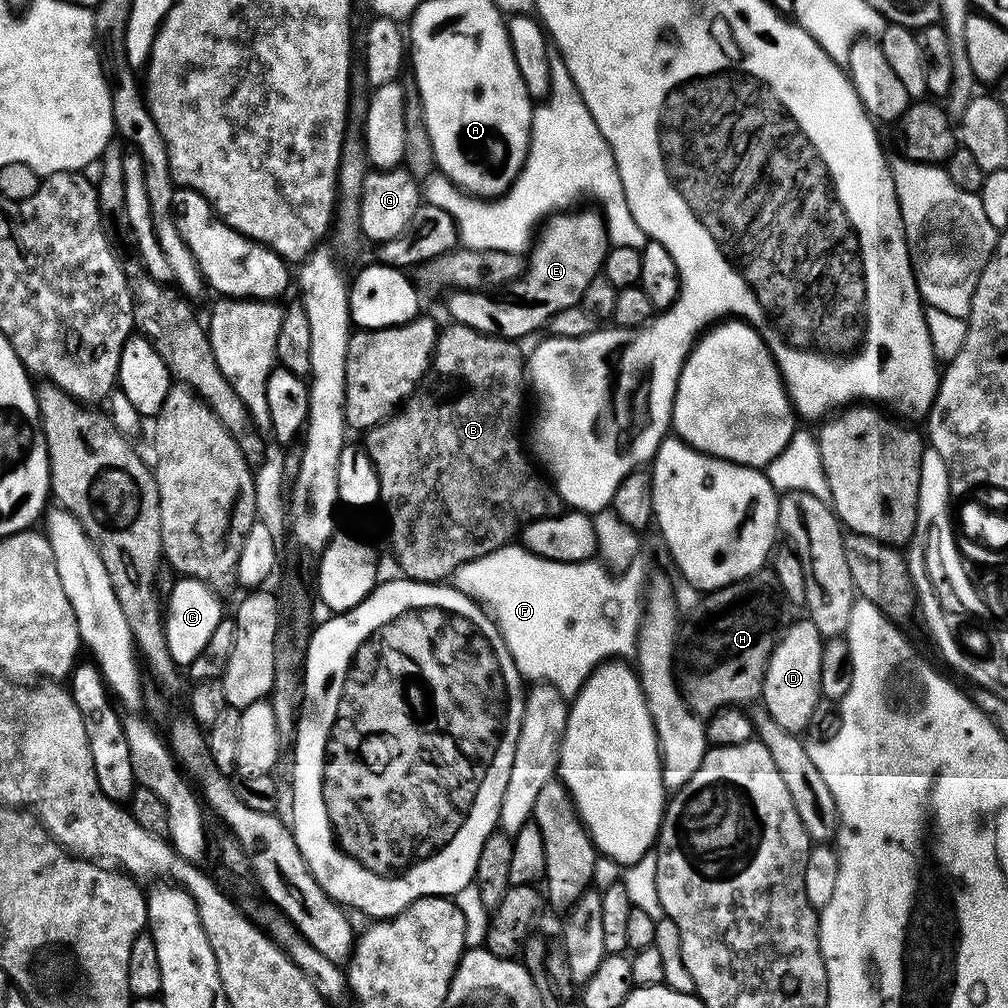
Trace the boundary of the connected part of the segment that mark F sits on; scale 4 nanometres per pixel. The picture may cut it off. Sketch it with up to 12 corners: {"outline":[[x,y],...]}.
{"outline":[[505,546],[450,580],[565,698],[635,653],[646,575]]}

